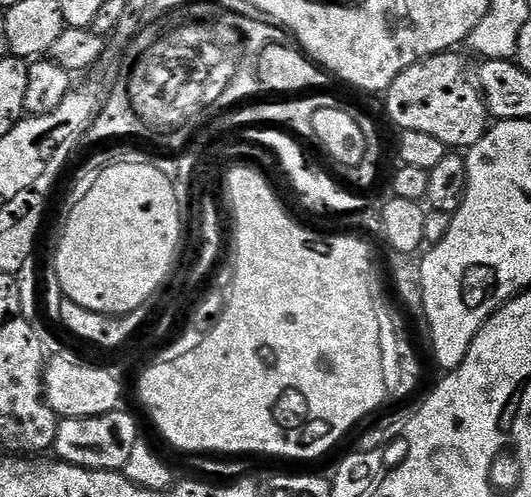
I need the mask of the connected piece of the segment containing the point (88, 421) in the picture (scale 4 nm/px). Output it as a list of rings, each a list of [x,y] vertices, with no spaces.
[[[119,408],[101,414],[100,416],[88,416],[87,418],[63,418],[56,428],[56,438],[52,447],[52,454],[59,462],[67,462],[80,468],[89,470],[116,470],[122,472],[128,462],[128,456],[132,453],[132,448],[140,441],[138,434],[138,422],[130,414],[125,414],[125,409]]]

